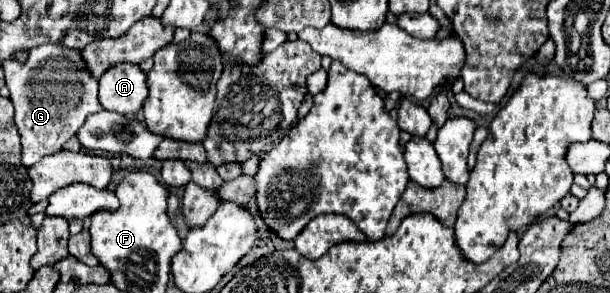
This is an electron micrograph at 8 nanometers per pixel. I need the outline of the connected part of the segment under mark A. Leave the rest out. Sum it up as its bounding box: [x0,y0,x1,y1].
[98,66,148,114]

